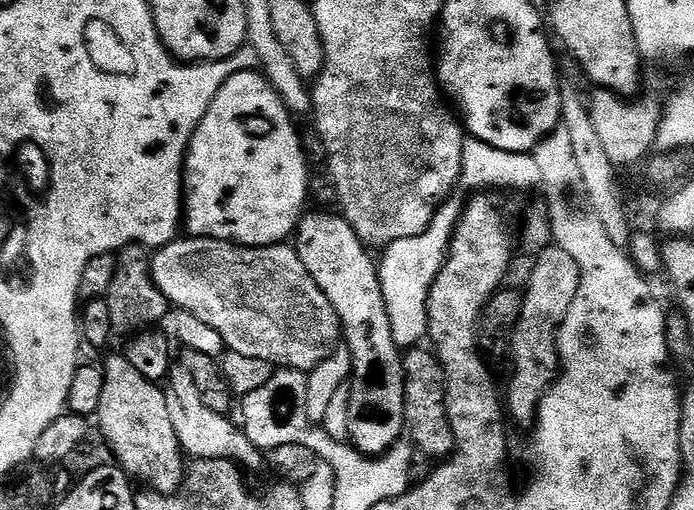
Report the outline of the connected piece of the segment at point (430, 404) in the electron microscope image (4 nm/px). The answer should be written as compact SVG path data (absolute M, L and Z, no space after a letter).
M417 346L407 349L402 356L404 364L404 431L407 439L411 441L419 455L421 452L424 456L447 458L455 450L456 443L454 442L454 432L448 421L448 411L446 410L444 367L440 365L440 360L436 357L435 351L425 348L424 346Z

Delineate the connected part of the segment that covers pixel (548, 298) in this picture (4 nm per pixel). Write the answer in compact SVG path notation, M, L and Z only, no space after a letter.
M549 246L541 248L535 257L536 265L528 276L528 288L523 289L524 305L522 314L518 318L518 326L512 335L512 347L510 349L510 361L512 360L512 381L508 384L508 396L506 392L506 412L516 424L531 425L536 418L536 411L540 408L542 398L548 393L549 388L556 383L556 377L560 371L560 356L556 353L556 333L560 323L568 317L570 306L574 302L574 294L578 294L580 285L580 267L566 250Z

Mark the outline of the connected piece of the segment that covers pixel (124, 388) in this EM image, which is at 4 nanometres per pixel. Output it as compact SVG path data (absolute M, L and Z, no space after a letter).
M122 354L112 356L102 364L104 381L102 382L102 402L98 402L95 419L100 420L100 432L112 451L117 465L133 481L147 486L151 491L171 494L180 486L182 449L178 434L170 422L163 387L157 381L147 380Z

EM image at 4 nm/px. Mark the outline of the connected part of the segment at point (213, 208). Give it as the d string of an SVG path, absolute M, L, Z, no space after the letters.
M253 70L250 72L239 72L229 78L216 91L214 102L206 110L202 122L196 128L196 133L192 135L192 140L188 143L188 150L184 158L184 193L182 196L182 220L186 225L188 236L205 236L215 240L228 240L231 244L242 244L246 248L266 248L279 245L281 242L293 235L296 225L300 223L302 213L305 211L304 203L308 200L308 176L310 180L310 165L304 155L302 147L301 133L296 133L296 128L292 125L293 117L289 110L278 98L278 94L270 86L263 74Z

